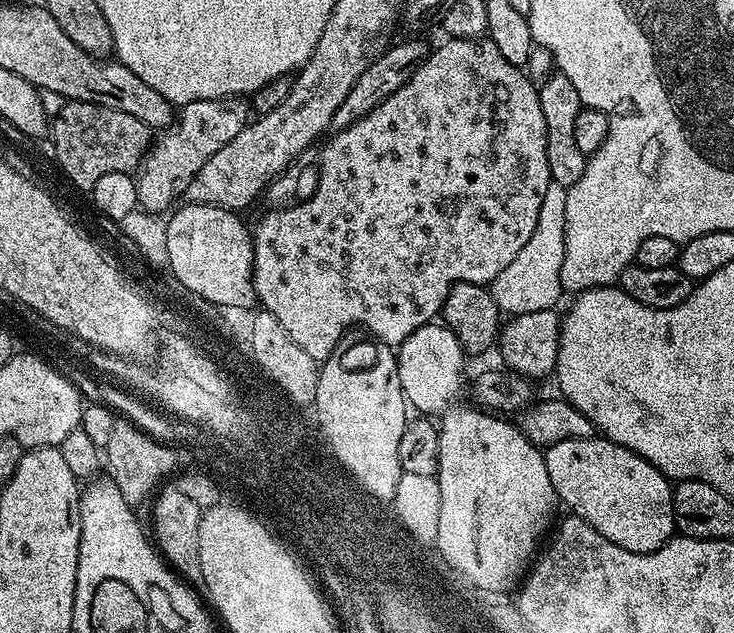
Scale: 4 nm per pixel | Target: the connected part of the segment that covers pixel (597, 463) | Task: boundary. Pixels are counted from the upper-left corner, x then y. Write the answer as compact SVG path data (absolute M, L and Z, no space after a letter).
M599 435L581 440L567 440L547 445L543 449L546 470L550 473L550 483L554 485L556 499L568 507L573 516L582 518L602 538L610 538L614 546L631 552L653 552L672 539L676 532L676 515L672 505L673 481L663 476L646 458L634 454L626 446L618 446L613 440L606 440Z

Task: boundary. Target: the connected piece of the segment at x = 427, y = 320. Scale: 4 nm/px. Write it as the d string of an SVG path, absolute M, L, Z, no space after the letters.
M448 38L448 39L445 39L445 41L446 41L446 42L445 42L445 44L444 44L444 45L442 45L442 46L441 46L441 48L440 48L440 49L438 49L438 50L437 50L437 52L436 52L436 49L435 49L435 50L432 50L432 51L429 51L429 53L428 53L428 55L427 55L427 56L425 56L425 58L424 58L424 60L423 60L423 62L422 62L422 63L421 63L421 64L420 64L420 65L419 65L419 66L418 66L418 70L417 70L417 71L416 71L416 73L415 73L415 74L414 74L414 75L412 75L412 77L410 77L410 79L408 79L408 80L407 80L407 82L405 82L405 83L404 83L404 84L403 84L403 86L401 86L401 87L400 87L400 88L399 88L399 89L398 89L398 90L394 90L394 94L390 94L390 98L386 98L386 102L382 102L382 103L381 103L381 104L379 104L379 106L377 106L377 107L376 107L376 108L375 108L375 109L374 109L374 110L370 110L370 114L366 114L366 115L365 115L365 116L363 116L363 118L362 118L362 119L361 119L361 120L358 120L358 121L356 121L356 122L354 122L354 123L353 123L353 124L352 124L352 125L351 125L351 126L349 126L349 127L348 127L348 128L343 128L343 129L342 129L342 130L341 130L341 131L340 131L340 132L338 132L338 133L335 133L335 135L333 135L333 136L332 136L332 137L331 137L331 138L332 138L332 139L333 139L333 140L332 140L332 141L330 141L330 142L329 142L329 144L328 144L328 145L326 145L326 146L325 146L325 148L324 148L324 149L322 149L322 150L321 150L321 152L320 152L320 156L319 156L319 152L318 152L318 164L319 164L319 160L320 160L320 172L319 172L319 168L318 168L318 175L317 175L317 176L316 176L316 177L315 177L315 180L314 180L314 187L313 187L313 189L312 189L312 194L311 194L311 196L309 196L309 197L307 197L307 198L304 198L304 199L301 199L301 200L300 200L300 201L299 201L299 202L296 202L296 203L293 203L293 204L292 204L292 205L291 205L291 206L280 206L280 207L277 207L277 208L276 208L276 209L275 209L275 210L272 210L272 211L276 211L276 212L268 212L268 213L266 213L266 214L265 214L265 216L264 216L264 217L262 217L262 218L261 218L261 220L260 220L260 225L258 225L258 226L257 226L257 228L256 228L256 230L255 230L255 228L254 228L254 239L253 239L253 241L252 241L252 253L253 253L253 254L254 254L254 262L253 262L253 263L252 263L252 285L253 285L253 286L254 286L254 290L255 290L255 291L256 291L256 299L257 299L257 301L258 301L258 304L259 304L259 307L260 307L260 308L261 308L261 309L263 309L263 311L265 311L265 312L269 312L269 313L270 313L270 314L274 314L274 318L278 318L278 322L282 322L282 326L283 326L283 327L284 327L284 328L285 328L285 329L286 329L286 334L290 334L290 338L294 338L294 342L298 342L298 346L302 346L302 350L306 350L306 354L310 354L310 358L314 358L314 359L315 359L315 360L316 360L316 361L318 361L318 362L323 362L323 361L325 361L325 360L327 360L327 359L328 359L328 357L329 357L329 356L331 356L331 355L333 355L333 353L335 353L335 352L336 352L336 351L337 351L337 348L338 348L338 345L336 345L336 343L338 343L338 342L339 342L339 340L340 340L340 335L342 335L342 334L343 334L343 332L344 332L344 328L348 328L348 327L350 327L350 326L351 326L351 324L361 324L361 326L362 326L362 327L364 327L364 328L369 328L369 330L370 330L370 331L372 331L372 332L373 332L373 334L374 334L374 335L376 335L376 336L373 336L373 337L375 337L375 339L376 339L376 340L377 340L377 341L379 341L379 343L381 343L381 344L387 344L387 345L389 345L389 346L399 346L399 345L401 345L401 344L403 344L403 342L404 342L404 339L405 339L405 338L407 338L407 337L408 337L408 336L409 336L409 335L410 335L410 334L414 334L414 330L418 330L418 329L419 329L419 328L420 328L420 327L421 327L421 326L422 326L422 325L424 325L424 324L430 324L430 323L433 323L433 321L435 321L435 320L436 320L436 319L437 319L437 317L439 317L439 316L440 316L440 315L441 315L441 308L442 308L442 306L443 306L443 304L444 304L444 303L445 303L445 302L446 302L446 300L447 300L447 296L448 296L448 293L449 293L449 292L450 292L450 291L451 291L451 289L452 289L452 285L453 285L453 284L458 284L458 283L476 283L476 284L480 284L480 285L485 285L485 286L488 286L488 285L491 285L491 283L492 283L492 279L494 279L494 278L495 278L495 276L497 276L497 275L498 275L498 274L502 274L502 270L506 270L506 266L510 266L510 262L514 262L514 258L515 258L515 256L517 256L517 255L518 255L518 254L519 254L519 253L520 253L520 251L522 251L522 246L526 246L526 242L527 242L527 240L528 240L528 239L530 239L530 234L534 234L534 226L538 226L538 214L539 214L539 212L541 212L541 210L542 210L542 198L543 198L543 197L544 197L544 195L545 195L545 194L546 194L546 190L547 190L547 189L548 189L548 185L549 185L549 184L551 184L551 183L552 183L552 175L551 175L551 174L550 174L550 162L549 162L549 161L548 161L548 159L547 159L547 158L546 158L546 114L542 114L542 102L541 102L541 101L540 101L540 93L539 93L539 91L538 91L538 88L537 88L537 85L536 85L536 84L535 84L535 83L533 83L533 84L531 84L531 82L530 82L530 81L528 81L528 76L527 76L527 74L526 74L526 73L527 73L527 71L525 71L525 69L524 69L524 68L515 68L515 66L514 66L514 65L513 65L513 64L511 64L511 63L510 63L510 62L506 62L506 58L502 58L502 54L501 54L501 53L500 53L500 52L499 52L499 50L498 50L498 46L494 46L494 42L493 42L493 41L492 41L492 40L489 40L489 39L487 39L487 38L481 38L481 39L478 39L478 40L458 40L458 39L455 39L455 38Z

